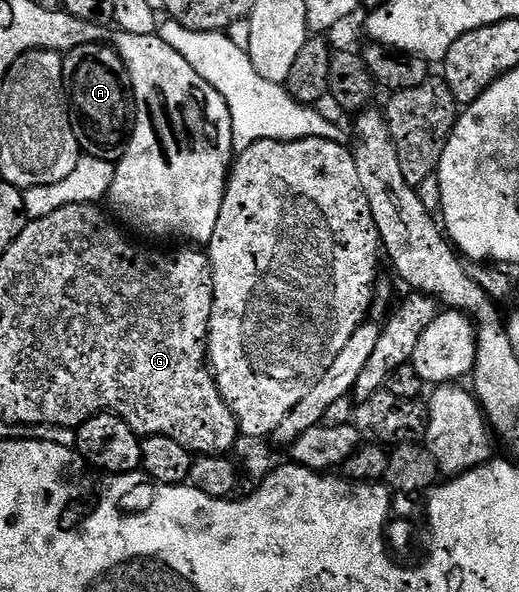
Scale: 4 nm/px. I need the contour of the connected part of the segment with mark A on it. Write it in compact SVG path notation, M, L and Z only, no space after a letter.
M110 44L82 45L71 50L63 59L63 84L67 87L67 99L71 106L71 122L77 135L80 150L88 157L102 161L119 162L131 142L135 130L135 92L125 63Z

